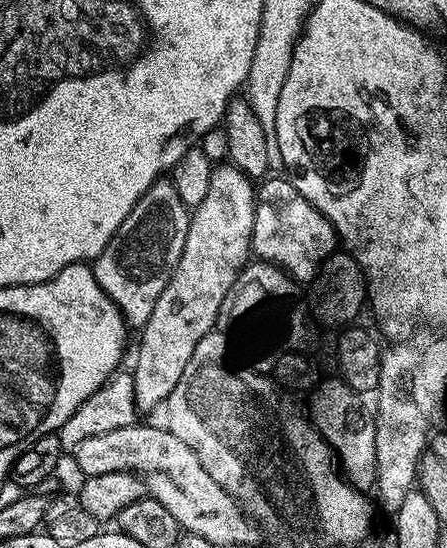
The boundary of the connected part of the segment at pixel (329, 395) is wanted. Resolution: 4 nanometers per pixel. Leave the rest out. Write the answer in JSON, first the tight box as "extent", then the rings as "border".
{"extent":[308,376,378,491],"border":[[[333,376],[330,382],[324,382],[312,391],[308,417],[320,431],[321,437],[329,443],[329,449],[333,451],[345,481],[359,491],[372,491],[377,484],[375,436],[378,413],[374,403],[366,395],[342,382],[340,377]]]}

